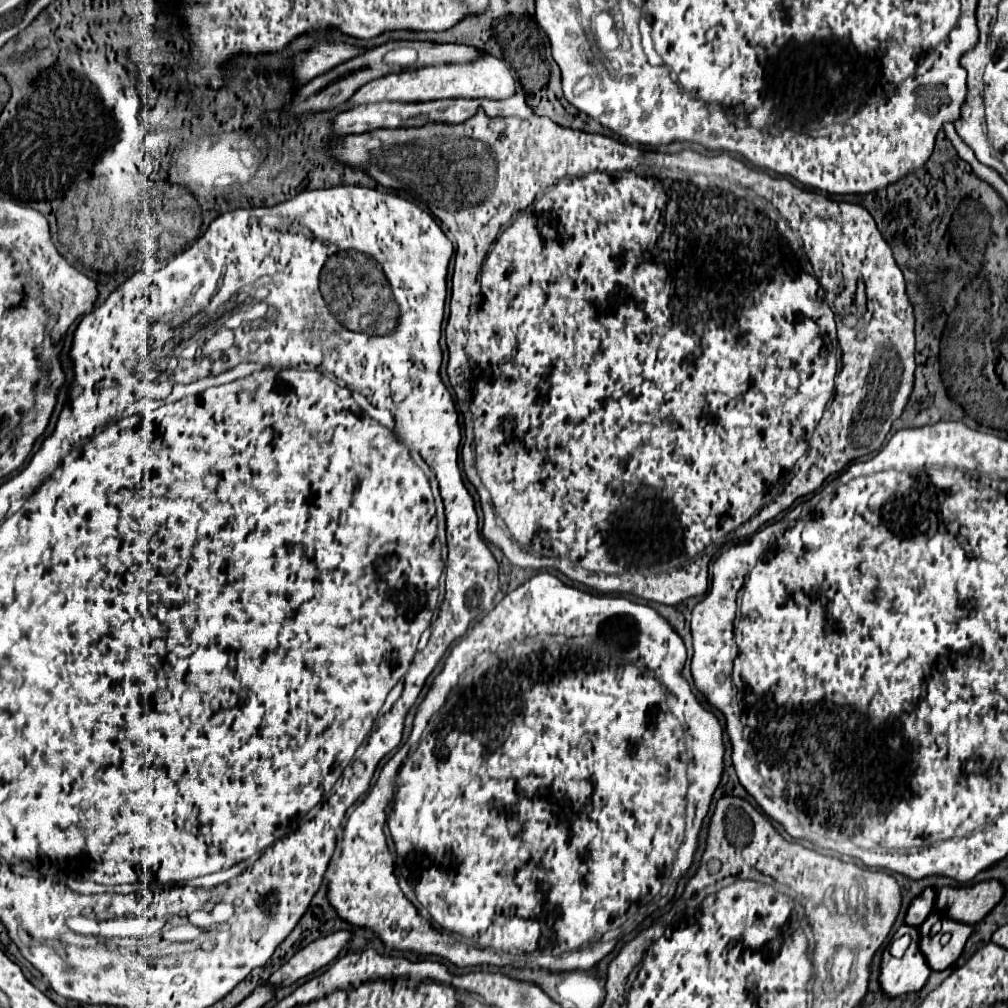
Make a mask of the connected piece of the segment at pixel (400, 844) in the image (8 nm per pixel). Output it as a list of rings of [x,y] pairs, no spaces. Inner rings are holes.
[[[503,554],[503,557],[502,557],[502,558],[499,558],[499,559],[496,559],[496,560],[497,560],[497,562],[498,562],[498,564],[499,564],[499,581],[500,581],[500,589],[499,589],[499,591],[498,591],[498,592],[497,592],[497,594],[496,594],[496,597],[495,597],[495,603],[494,603],[494,609],[492,609],[492,611],[490,611],[490,613],[488,613],[488,615],[486,615],[486,617],[484,617],[484,619],[482,619],[482,621],[480,621],[480,623],[476,623],[476,627],[474,627],[474,629],[472,629],[472,631],[470,631],[470,633],[468,633],[468,635],[466,635],[466,637],[464,637],[464,639],[462,639],[462,641],[460,641],[460,643],[458,643],[458,645],[456,645],[456,647],[454,647],[454,649],[452,649],[452,653],[450,653],[450,657],[448,657],[448,659],[446,659],[446,663],[444,663],[444,669],[442,669],[442,673],[440,673],[440,675],[438,675],[438,677],[436,677],[436,679],[434,679],[434,683],[432,683],[432,689],[430,689],[430,693],[428,693],[428,695],[426,695],[426,699],[424,699],[424,701],[422,701],[422,705],[420,705],[420,709],[418,709],[418,715],[416,715],[416,721],[414,721],[414,731],[412,731],[412,732],[411,732],[411,735],[410,735],[410,736],[409,736],[409,738],[408,738],[408,740],[407,740],[407,741],[406,741],[406,743],[405,743],[405,744],[404,744],[404,745],[403,745],[403,747],[402,747],[402,746],[401,746],[401,747],[400,747],[400,748],[399,748],[399,750],[398,750],[398,751],[397,751],[397,752],[396,752],[396,753],[395,753],[395,755],[393,755],[393,756],[392,756],[392,757],[391,757],[391,759],[390,759],[390,760],[389,760],[389,761],[388,761],[388,762],[387,762],[387,763],[386,763],[386,764],[385,764],[385,765],[384,765],[384,766],[383,766],[383,768],[382,768],[382,770],[381,770],[381,771],[380,771],[380,776],[379,776],[379,777],[378,777],[378,781],[376,781],[376,785],[374,785],[374,787],[371,787],[371,788],[370,788],[370,791],[368,791],[368,795],[366,795],[366,797],[364,797],[364,798],[363,798],[363,799],[362,799],[362,800],[359,800],[359,801],[358,801],[358,802],[356,802],[356,803],[355,803],[355,804],[354,804],[354,805],[353,805],[353,806],[352,806],[352,807],[351,807],[351,808],[350,808],[350,809],[349,809],[349,810],[348,810],[348,812],[347,812],[347,814],[348,814],[348,815],[349,815],[349,816],[348,816],[348,820],[347,820],[347,822],[346,822],[346,824],[345,824],[345,827],[344,827],[344,847],[342,847],[342,857],[340,857],[340,861],[338,861],[338,869],[336,869],[336,873],[334,873],[334,875],[332,875],[332,879],[330,879],[330,887],[328,887],[328,897],[330,897],[330,903],[332,903],[332,907],[334,907],[334,909],[336,909],[336,913],[338,913],[338,917],[342,917],[342,919],[346,919],[346,921],[348,921],[348,923],[352,923],[352,925],[356,925],[356,927],[370,927],[370,929],[372,929],[372,931],[374,931],[374,933],[376,933],[376,935],[380,935],[380,939],[382,939],[382,941],[384,941],[384,943],[386,943],[386,945],[388,945],[388,947],[394,947],[394,949],[400,949],[400,951],[406,951],[406,949],[410,949],[410,951],[420,951],[420,953],[424,953],[424,955],[438,955],[438,957],[442,957],[442,959],[448,959],[448,961],[452,961],[452,963],[458,963],[458,965],[460,965],[460,967],[466,967],[466,965],[482,965],[482,963],[492,963],[492,965],[504,965],[504,961],[502,961],[502,959],[500,959],[500,955],[496,955],[496,951],[508,951],[508,953],[512,953],[512,955],[518,955],[518,953],[520,953],[520,955],[528,955],[528,953],[532,953],[532,951],[536,951],[536,949],[540,949],[540,951],[544,951],[544,954],[543,954],[543,963],[524,963],[524,965],[526,965],[526,967],[548,967],[548,969],[552,969],[552,971],[570,971],[570,969],[590,969],[590,967],[594,967],[594,965],[596,965],[596,963],[598,963],[598,961],[600,961],[600,959],[602,959],[602,957],[604,957],[604,955],[608,955],[608,953],[610,953],[610,951],[612,951],[612,949],[614,949],[614,948],[615,948],[615,946],[616,946],[616,943],[617,943],[617,940],[618,940],[618,937],[619,937],[619,938],[620,938],[620,937],[622,937],[622,936],[623,936],[623,935],[625,935],[625,934],[626,934],[626,933],[627,933],[627,932],[630,932],[630,931],[608,931],[608,929],[616,929],[616,927],[620,927],[620,925],[622,925],[622,923],[624,923],[624,921],[626,921],[626,919],[628,919],[628,917],[632,917],[632,915],[634,915],[634,913],[636,913],[636,911],[638,911],[638,912],[637,912],[637,913],[636,913],[636,915],[635,915],[635,916],[634,916],[634,921],[635,921],[635,922],[636,922],[636,926],[640,926],[640,925],[641,925],[641,923],[642,923],[642,922],[643,922],[643,921],[644,921],[644,919],[645,919],[645,918],[646,918],[646,917],[648,917],[648,916],[650,916],[650,915],[652,915],[652,914],[653,914],[653,911],[648,911],[648,910],[650,910],[650,909],[651,909],[651,908],[653,908],[653,907],[654,907],[654,910],[655,910],[655,909],[656,909],[656,908],[657,908],[657,905],[655,905],[655,904],[653,904],[653,902],[651,902],[651,903],[648,903],[648,901],[652,901],[652,897],[656,897],[656,895],[658,895],[658,893],[660,893],[660,887],[662,887],[662,881],[664,881],[664,879],[666,879],[666,877],[668,877],[668,875],[670,875],[670,869],[672,869],[672,875],[670,875],[670,877],[672,877],[672,879],[678,879],[678,877],[682,877],[682,875],[684,875],[684,873],[686,873],[686,871],[688,871],[688,867],[690,867],[690,863],[692,863],[692,857],[694,857],[694,851],[696,851],[696,847],[698,847],[698,839],[696,839],[696,837],[698,837],[698,833],[700,833],[700,827],[702,827],[702,819],[704,819],[704,817],[706,817],[706,813],[708,813],[708,807],[710,807],[710,801],[712,801],[712,795],[714,795],[714,791],[716,791],[716,787],[718,787],[718,783],[720,783],[720,775],[722,775],[722,767],[724,767],[724,763],[722,763],[722,757],[724,757],[724,745],[722,745],[722,727],[720,727],[720,723],[718,723],[718,719],[716,719],[716,717],[714,717],[714,713],[710,713],[710,711],[706,711],[706,709],[704,709],[704,707],[702,707],[702,705],[700,705],[700,701],[698,701],[698,699],[696,699],[696,697],[694,697],[694,693],[692,693],[692,689],[690,689],[690,683],[688,683],[688,681],[686,681],[686,679],[684,679],[684,675],[682,675],[682,669],[684,669],[684,663],[686,663],[686,647],[684,647],[684,643],[682,643],[682,639],[680,639],[680,637],[678,637],[678,633],[676,633],[676,631],[674,631],[674,629],[672,629],[672,627],[670,627],[670,623],[668,623],[668,621],[666,621],[666,619],[662,619],[662,617],[660,617],[660,615],[658,615],[658,613],[656,613],[656,611],[654,611],[654,609],[652,609],[652,607],[648,607],[648,605],[649,605],[649,606],[651,606],[651,603],[650,603],[650,602],[648,602],[648,603],[647,603],[647,601],[646,601],[646,600],[643,600],[643,599],[640,599],[640,598],[638,598],[638,597],[637,597],[637,596],[636,596],[636,595],[634,595],[634,594],[618,594],[618,595],[619,595],[619,596],[625,596],[625,597],[612,597],[612,596],[613,596],[613,595],[617,595],[617,594],[611,594],[611,595],[605,595],[605,594],[604,594],[604,595],[594,595],[594,593],[593,593],[593,589],[592,589],[592,588],[590,588],[590,587],[588,587],[588,586],[587,586],[587,585],[584,585],[584,584],[583,584],[583,583],[580,583],[580,582],[577,582],[577,581],[572,581],[572,580],[571,580],[571,579],[568,579],[568,577],[566,577],[566,576],[565,576],[565,575],[564,575],[564,574],[563,574],[563,573],[560,573],[560,572],[559,572],[559,571],[556,571],[556,570],[555,570],[555,571],[551,571],[551,570],[548,570],[548,569],[530,569],[530,568],[529,568],[529,567],[527,567],[527,568],[526,568],[526,567],[525,567],[525,568],[524,568],[524,569],[527,569],[527,571],[526,571],[526,576],[527,576],[527,577],[529,577],[529,579],[528,579],[528,581],[526,581],[526,583],[524,583],[524,585],[520,585],[520,587],[516,587],[516,589],[514,589],[514,591],[510,591],[510,593],[506,593],[506,597],[504,597],[504,596],[505,596],[505,593],[504,593],[504,591],[503,591],[503,590],[506,590],[506,589],[508,589],[508,587],[509,587],[509,583],[510,583],[510,575],[511,575],[511,573],[512,573],[512,571],[513,571],[513,568],[514,568],[514,567],[515,567],[515,568],[520,568],[520,569],[522,569],[522,567],[516,567],[516,566],[513,566],[513,565],[512,565],[512,564],[511,564],[511,563],[510,563],[510,562],[509,562],[509,561],[508,561],[508,559],[506,559],[506,557],[504,557],[504,554]],[[612,645],[614,645],[614,647],[616,647],[616,655],[612,655],[612,651],[604,651],[604,647],[612,647]],[[664,689],[666,689],[666,691],[668,691],[668,703],[672,703],[672,713],[670,713],[670,709],[668,709],[668,705],[666,705],[666,691],[664,691]],[[684,729],[686,729],[686,739],[688,739],[688,757],[690,757],[690,759],[692,759],[692,763],[688,763],[688,777],[686,777],[686,761],[688,761],[688,757],[686,757],[686,747],[684,747]],[[397,776],[398,776],[398,791],[396,791],[396,797],[394,797],[394,805],[392,805],[392,807],[390,807],[390,811],[388,811],[388,827],[390,827],[390,835],[392,835],[392,841],[394,841],[394,853],[396,853],[396,869],[398,869],[398,873],[400,873],[400,875],[402,875],[402,877],[406,877],[406,879],[408,879],[408,883],[410,883],[410,885],[412,885],[412,887],[414,887],[414,891],[416,891],[416,895],[418,895],[418,901],[420,901],[420,903],[422,903],[422,905],[424,905],[424,907],[426,907],[426,909],[428,909],[428,913],[430,913],[430,917],[432,917],[432,919],[434,919],[434,923],[436,923],[436,925],[438,925],[438,927],[442,927],[442,929],[448,929],[448,931],[452,931],[452,933],[456,933],[456,935],[464,935],[464,937],[468,937],[468,939],[472,939],[472,941],[474,941],[474,943],[478,943],[478,945],[482,945],[482,947],[492,947],[492,949],[496,949],[496,951],[476,951],[476,947],[454,947],[454,945],[456,945],[456,937],[454,937],[454,935],[448,935],[448,933],[444,933],[444,931],[440,931],[440,929],[438,929],[438,931],[436,931],[436,927],[434,927],[434,925],[432,925],[432,923],[428,923],[428,921],[422,921],[422,915],[420,915],[420,911],[418,911],[418,909],[416,909],[416,907],[414,907],[414,905],[412,905],[412,903],[410,903],[410,901],[408,901],[408,899],[406,899],[406,897],[404,897],[404,893],[402,893],[402,889],[400,889],[400,885],[398,885],[398,879],[396,879],[396,873],[394,873],[394,853],[392,853],[392,851],[390,851],[390,847],[388,847],[388,843],[386,843],[386,835],[384,835],[384,815],[386,815],[386,807],[388,807],[388,803],[390,803],[390,801],[392,801],[392,791],[394,791],[394,789],[396,789],[396,786],[397,786],[397,785],[396,785],[396,779],[397,779]],[[688,779],[690,779],[690,795],[692,795],[692,797],[694,797],[694,823],[692,823],[692,825],[688,825],[688,827],[686,827],[686,791],[688,791]],[[590,941],[594,941],[594,942],[592,942],[592,947],[584,947],[584,951],[574,951],[574,949],[580,949],[580,947],[582,947],[582,945],[584,945],[584,943],[590,943]]]

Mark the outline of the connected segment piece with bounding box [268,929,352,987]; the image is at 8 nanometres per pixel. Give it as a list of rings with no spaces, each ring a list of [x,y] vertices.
[[[340,929],[332,935],[320,937],[314,943],[306,945],[304,949],[300,949],[296,955],[292,955],[278,971],[274,971],[270,975],[268,981],[272,983],[280,983],[282,987],[326,967],[328,963],[332,963],[338,953],[348,945],[348,941],[352,939],[352,931],[350,929]]]

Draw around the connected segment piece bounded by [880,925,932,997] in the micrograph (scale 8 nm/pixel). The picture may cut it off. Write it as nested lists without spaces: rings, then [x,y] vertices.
[[[904,925],[898,931],[910,933],[914,941],[902,959],[892,957],[890,951],[884,949],[880,985],[888,997],[898,997],[908,991],[920,991],[932,973],[932,969],[928,967],[928,961],[920,951],[920,931],[910,925]]]

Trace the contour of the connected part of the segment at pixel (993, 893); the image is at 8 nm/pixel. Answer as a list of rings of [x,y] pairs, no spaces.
[[[996,879],[980,881],[972,887],[942,887],[936,897],[936,909],[942,913],[948,913],[950,919],[974,925],[974,923],[982,921],[1002,901],[1002,897],[1004,897],[1004,885]]]

